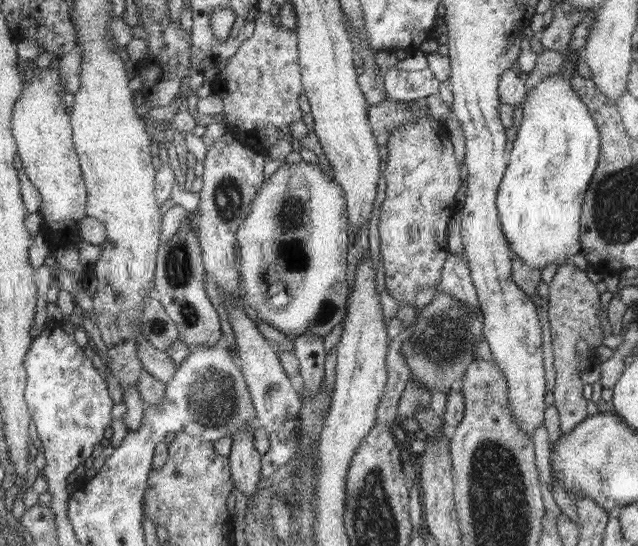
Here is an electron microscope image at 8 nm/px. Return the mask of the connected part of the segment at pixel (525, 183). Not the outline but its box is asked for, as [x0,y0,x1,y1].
[497,74,600,267]

